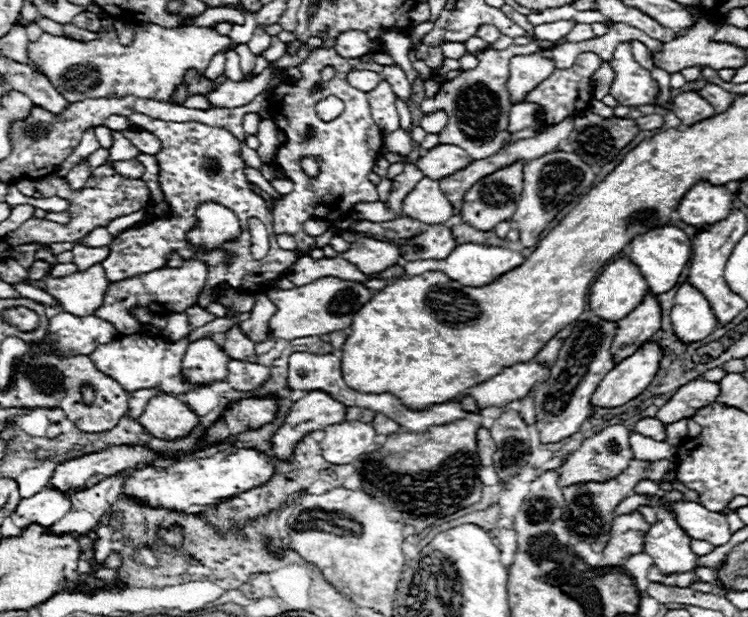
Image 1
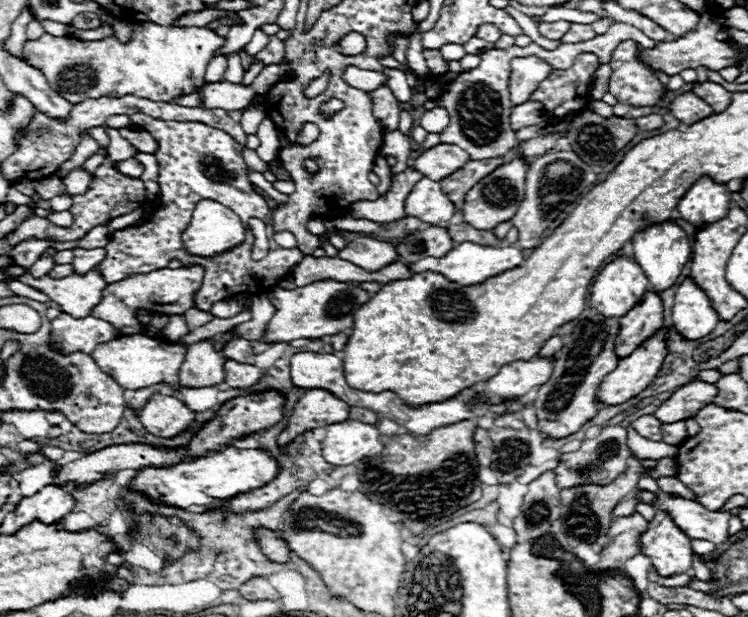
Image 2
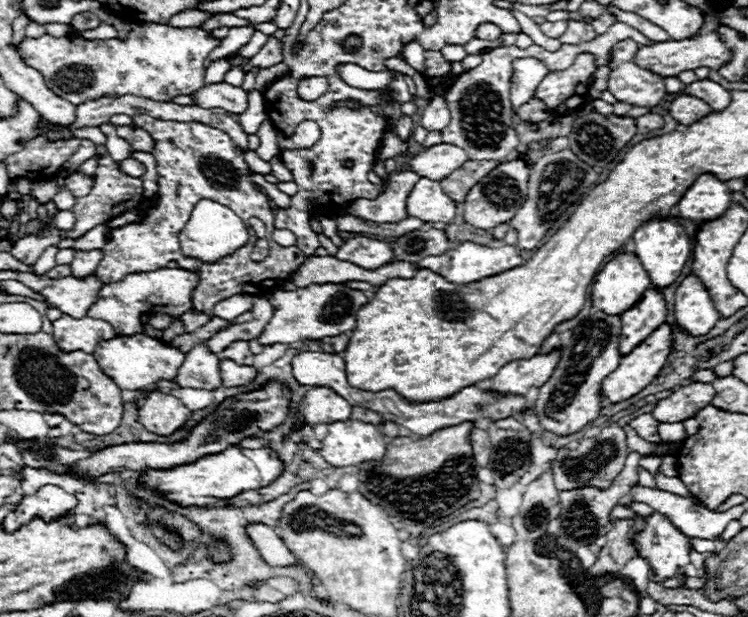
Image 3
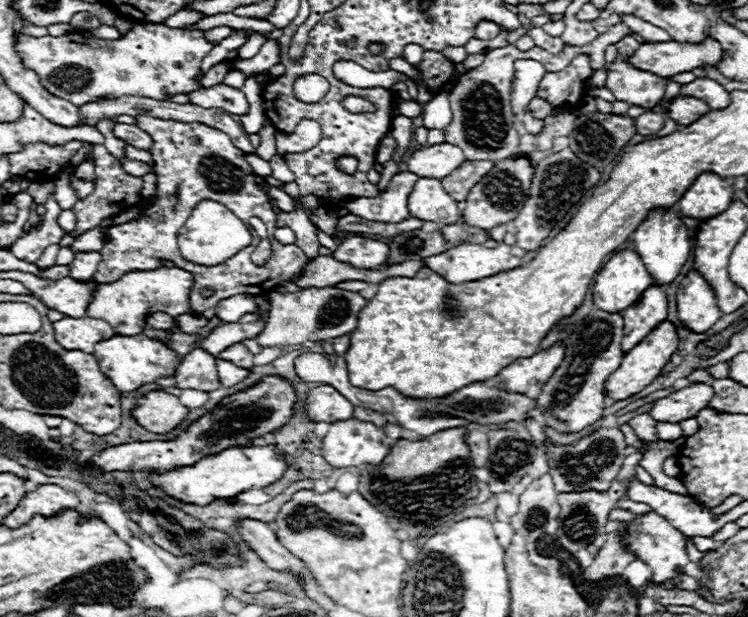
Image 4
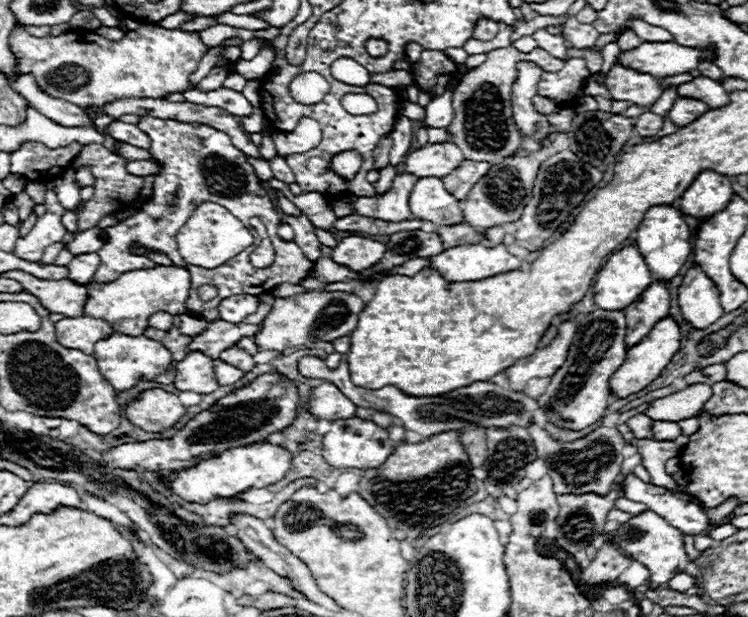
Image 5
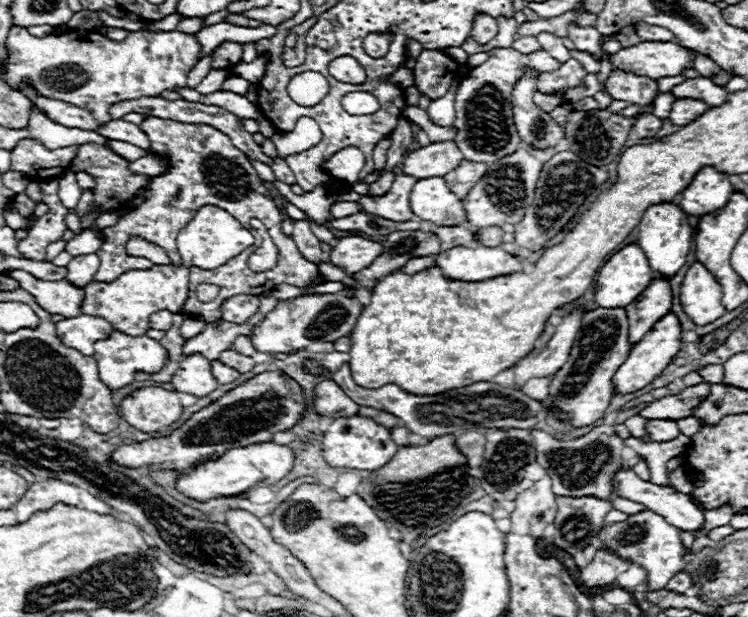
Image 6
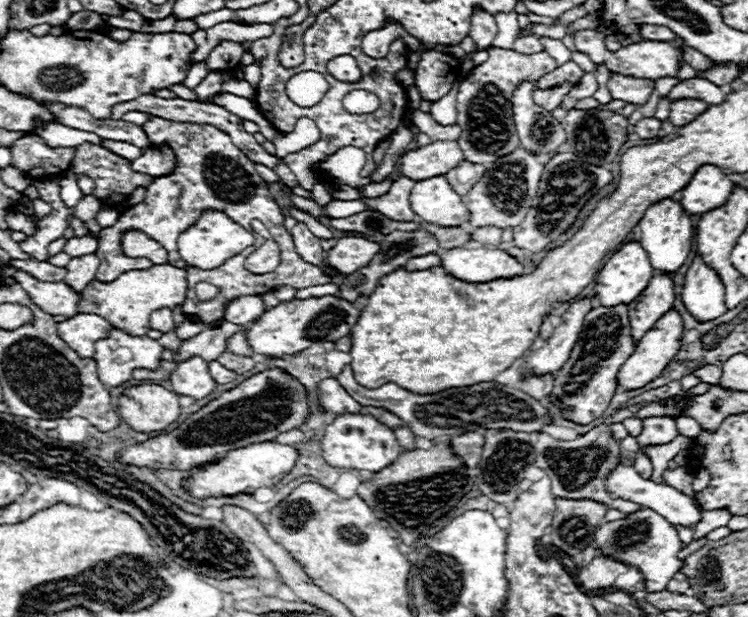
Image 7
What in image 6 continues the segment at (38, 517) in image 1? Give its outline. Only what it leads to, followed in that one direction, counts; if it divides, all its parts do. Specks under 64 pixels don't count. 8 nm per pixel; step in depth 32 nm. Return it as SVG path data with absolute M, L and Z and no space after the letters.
M40 480L32 484L24 498L16 504L16 518L18 522L26 522L34 512L44 512L50 510L56 504L66 504L66 506L78 506L80 504L80 494L78 488L60 480Z

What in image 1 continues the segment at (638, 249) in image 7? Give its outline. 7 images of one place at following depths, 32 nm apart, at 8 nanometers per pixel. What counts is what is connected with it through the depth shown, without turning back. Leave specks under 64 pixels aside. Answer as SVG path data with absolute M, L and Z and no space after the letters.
M616 260L608 264L592 284L588 304L602 320L618 322L626 318L646 294L648 284L644 282L640 270L636 270L630 260Z

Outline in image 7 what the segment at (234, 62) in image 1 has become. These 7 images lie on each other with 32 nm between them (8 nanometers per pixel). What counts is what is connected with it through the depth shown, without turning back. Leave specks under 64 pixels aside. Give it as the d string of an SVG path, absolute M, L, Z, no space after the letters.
M230 78L228 82L224 82L220 92L230 92L230 94L236 94L236 96L244 96L244 98L256 96L256 90L246 80L238 80L238 78Z

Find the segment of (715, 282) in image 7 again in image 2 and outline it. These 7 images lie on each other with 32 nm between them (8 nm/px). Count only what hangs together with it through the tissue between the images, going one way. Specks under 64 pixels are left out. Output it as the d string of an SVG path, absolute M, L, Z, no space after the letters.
M686 278L676 290L672 322L676 332L682 334L686 340L708 336L720 322L708 296L692 282L692 278Z

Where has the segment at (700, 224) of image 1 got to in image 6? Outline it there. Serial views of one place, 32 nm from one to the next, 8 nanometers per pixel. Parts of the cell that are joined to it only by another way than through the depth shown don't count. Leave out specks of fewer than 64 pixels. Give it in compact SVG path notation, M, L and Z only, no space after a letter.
M706 166L678 196L676 204L690 216L704 216L720 210L730 200L732 192L728 176Z

